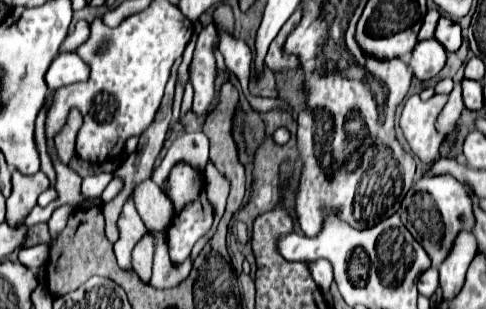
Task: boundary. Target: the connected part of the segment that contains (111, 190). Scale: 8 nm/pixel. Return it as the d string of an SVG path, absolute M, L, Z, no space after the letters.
M114 178L108 186L106 186L106 190L98 196L98 200L102 202L102 204L106 204L106 202L110 202L118 192L120 192L120 188L122 188L122 182L118 180L118 178Z

